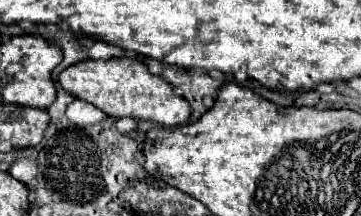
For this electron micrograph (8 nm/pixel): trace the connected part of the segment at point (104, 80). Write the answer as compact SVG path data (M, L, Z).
M110 58L110 60L84 60L78 62L66 70L60 72L60 84L66 92L70 92L72 96L86 100L90 104L94 104L96 108L100 108L104 114L112 116L112 118L136 118L136 120L150 120L162 126L180 126L186 124L190 118L190 104L186 100L182 100L182 96L174 94L174 88L160 76L152 76L148 66L140 60L132 60L132 58Z

